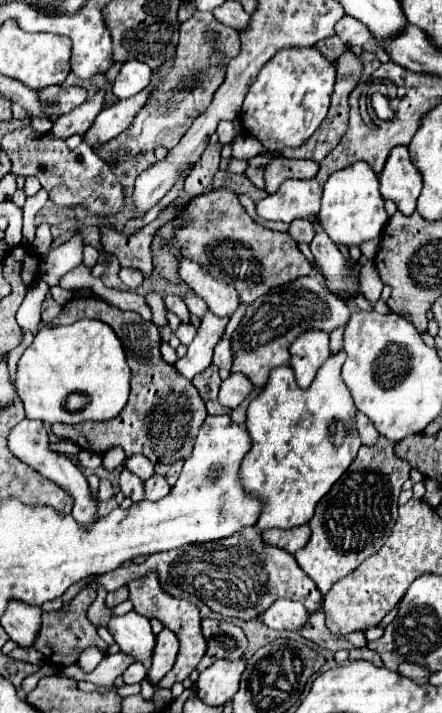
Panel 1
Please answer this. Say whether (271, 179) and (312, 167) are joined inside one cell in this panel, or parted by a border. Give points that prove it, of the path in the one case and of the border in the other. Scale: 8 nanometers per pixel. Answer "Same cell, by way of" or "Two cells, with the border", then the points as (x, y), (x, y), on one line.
Same cell, by way of (287, 174)

